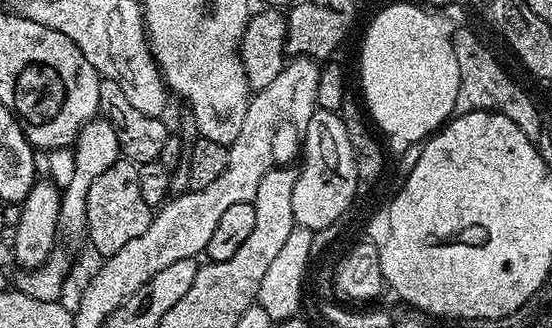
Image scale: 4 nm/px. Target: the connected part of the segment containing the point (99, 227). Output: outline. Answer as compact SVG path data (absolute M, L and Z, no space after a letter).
M119 158L94 179L86 196L86 238L92 242L92 248L100 258L113 256L118 254L118 250L122 250L122 246L126 246L126 242L146 234L146 226L150 226L153 215L154 209L146 206L142 199L142 190L138 187L137 165Z

